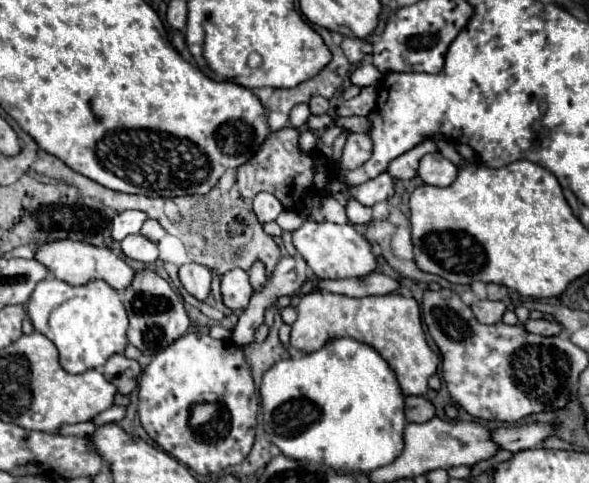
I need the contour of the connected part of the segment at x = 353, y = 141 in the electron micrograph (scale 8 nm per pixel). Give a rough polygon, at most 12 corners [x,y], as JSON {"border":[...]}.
{"border":[[349,133],[341,169],[361,167],[373,153],[365,133]]}

